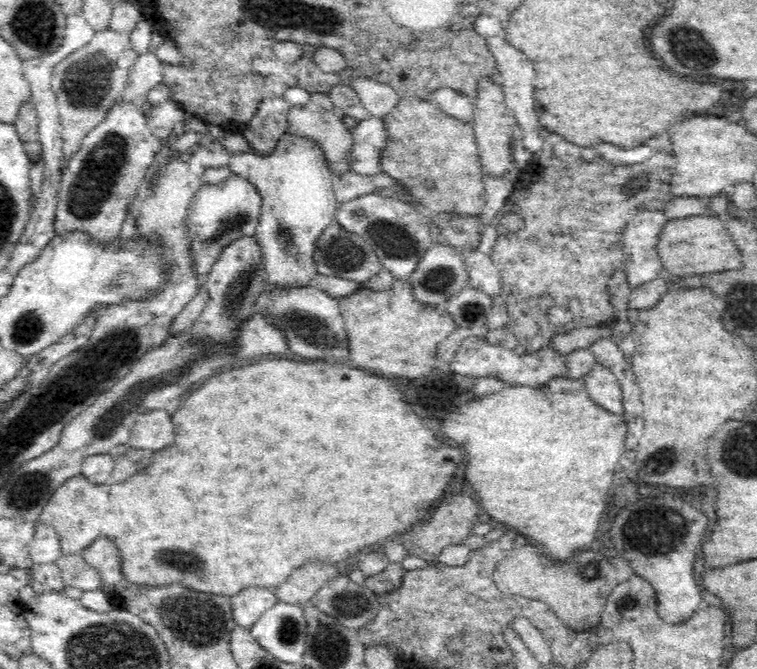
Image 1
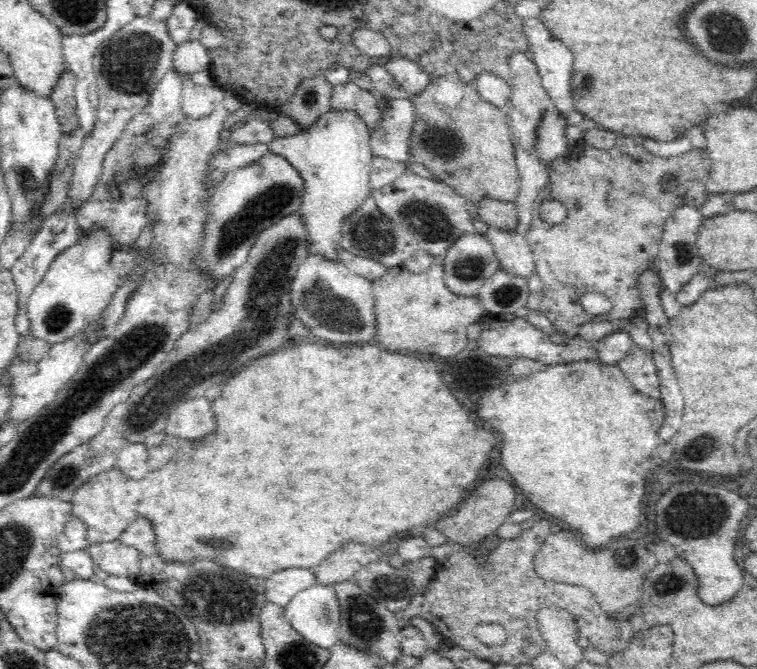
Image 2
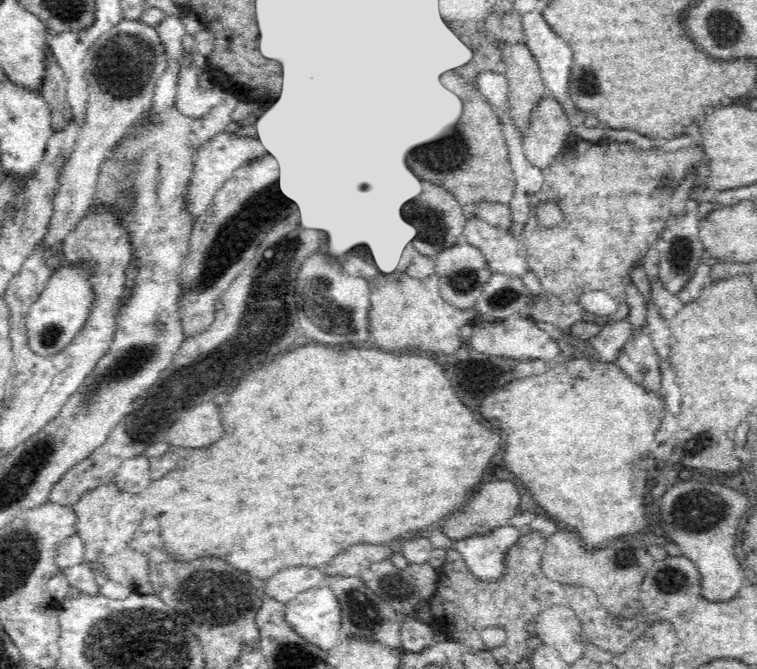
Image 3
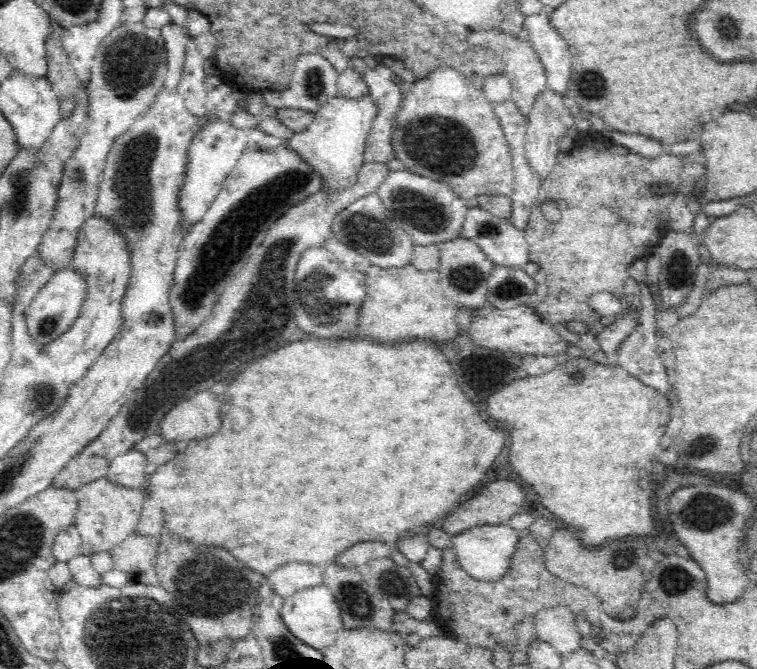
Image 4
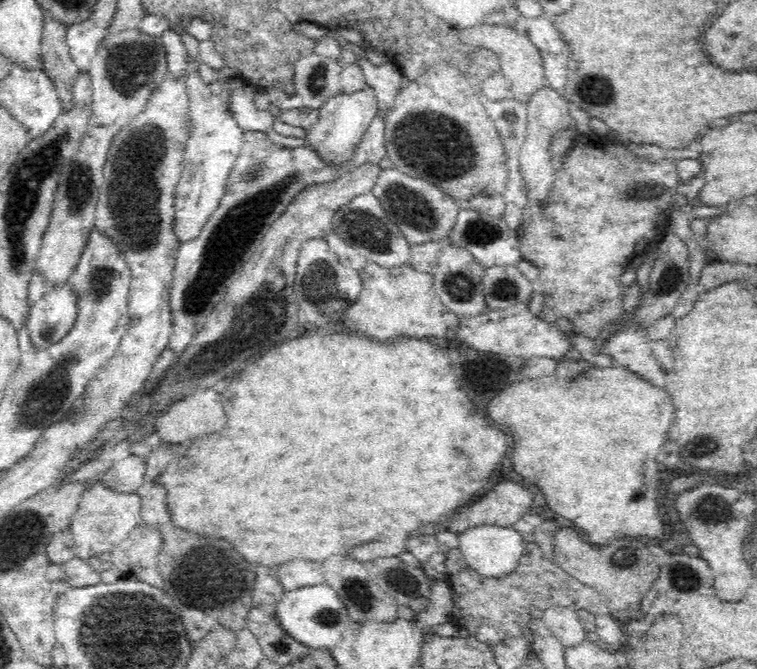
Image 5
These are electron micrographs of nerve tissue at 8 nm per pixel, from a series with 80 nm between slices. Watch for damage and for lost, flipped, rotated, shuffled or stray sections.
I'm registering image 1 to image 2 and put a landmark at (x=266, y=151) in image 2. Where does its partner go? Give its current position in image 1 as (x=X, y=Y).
(x=229, y=168)

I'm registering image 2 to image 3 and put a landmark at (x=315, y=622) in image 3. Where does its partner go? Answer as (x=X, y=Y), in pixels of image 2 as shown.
(x=313, y=621)

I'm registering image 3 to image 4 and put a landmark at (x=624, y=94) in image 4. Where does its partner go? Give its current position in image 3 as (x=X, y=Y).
(x=622, y=91)

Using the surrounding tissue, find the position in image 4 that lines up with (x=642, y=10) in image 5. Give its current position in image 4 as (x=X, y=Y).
(x=638, y=0)

